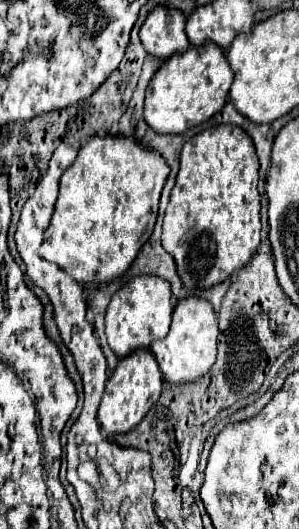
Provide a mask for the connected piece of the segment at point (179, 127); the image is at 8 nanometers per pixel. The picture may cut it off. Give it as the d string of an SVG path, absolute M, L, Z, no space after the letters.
M217 45L189 47L185 53L171 55L151 79L145 95L143 119L155 133L185 133L221 111L231 83L233 71Z

